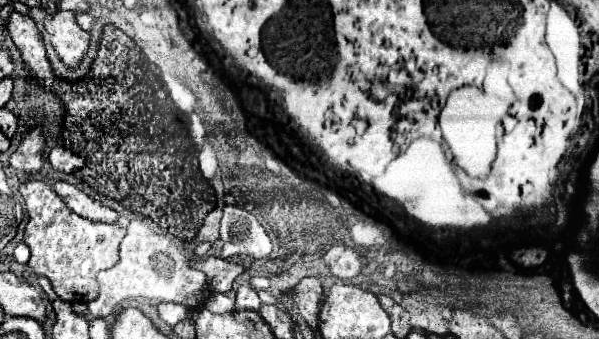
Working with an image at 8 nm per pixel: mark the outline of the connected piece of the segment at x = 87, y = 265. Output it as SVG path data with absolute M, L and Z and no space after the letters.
M25 181L19 187L27 205L29 221L25 225L23 241L31 247L29 267L35 275L47 277L53 291L67 303L87 303L99 295L95 275L109 269L119 259L119 243L125 229L107 223L89 223L67 209L63 199L55 195L51 185L43 181Z

